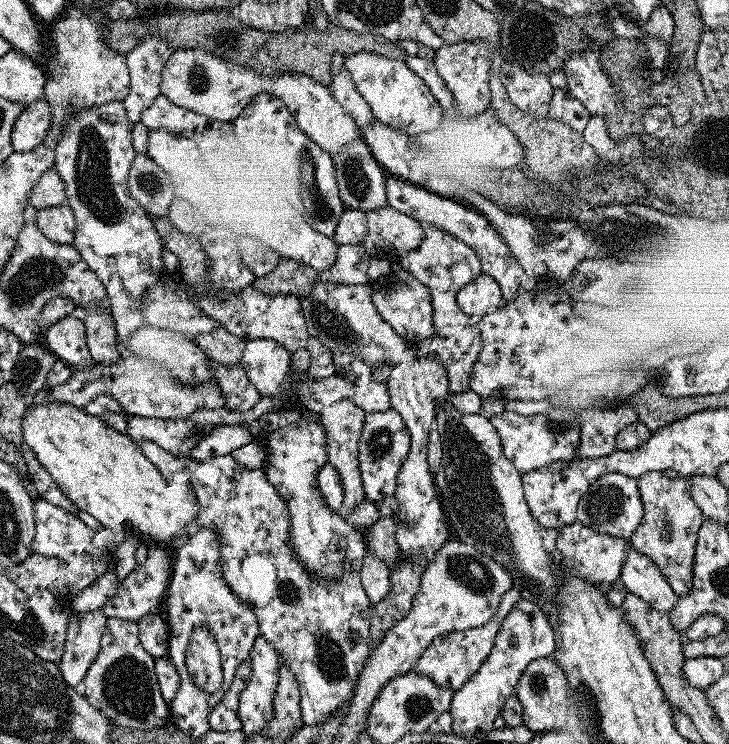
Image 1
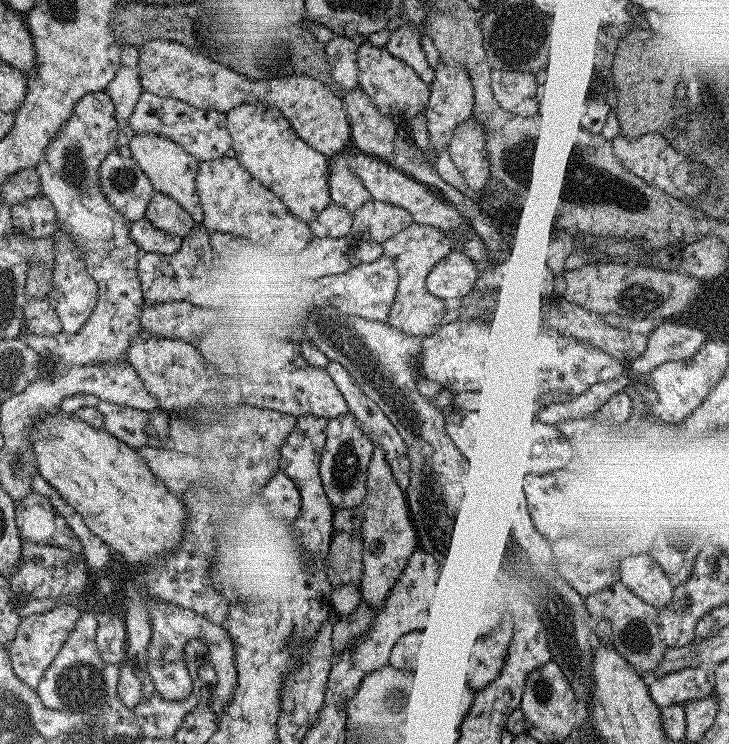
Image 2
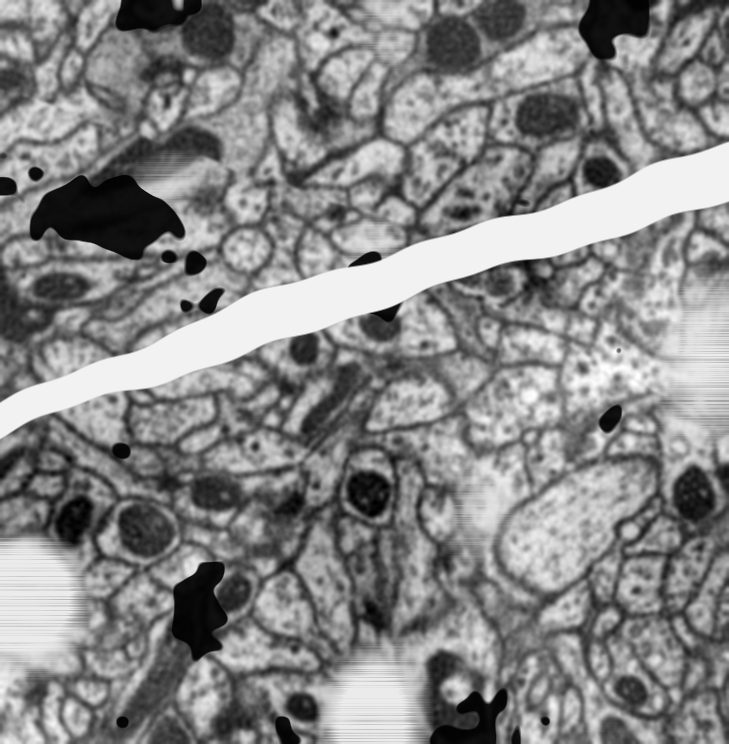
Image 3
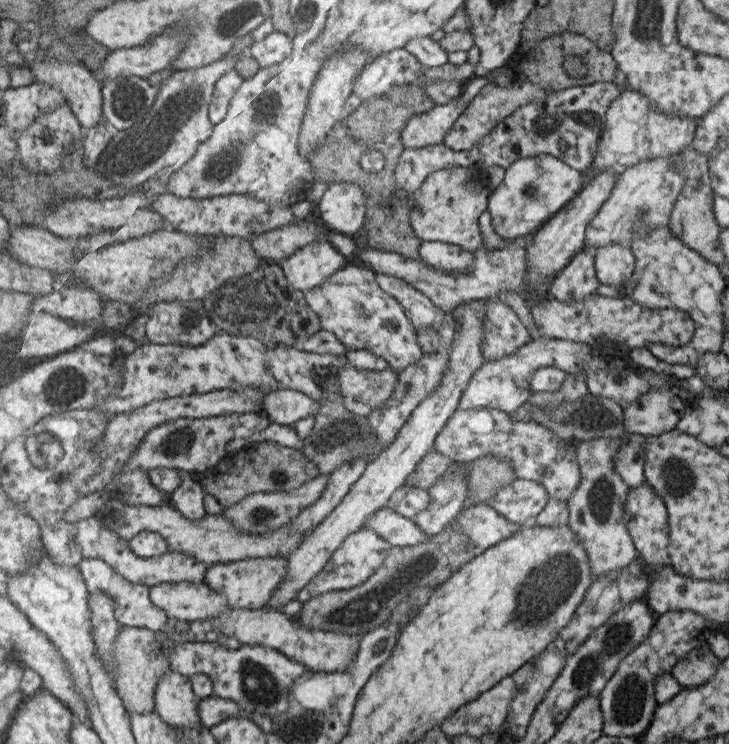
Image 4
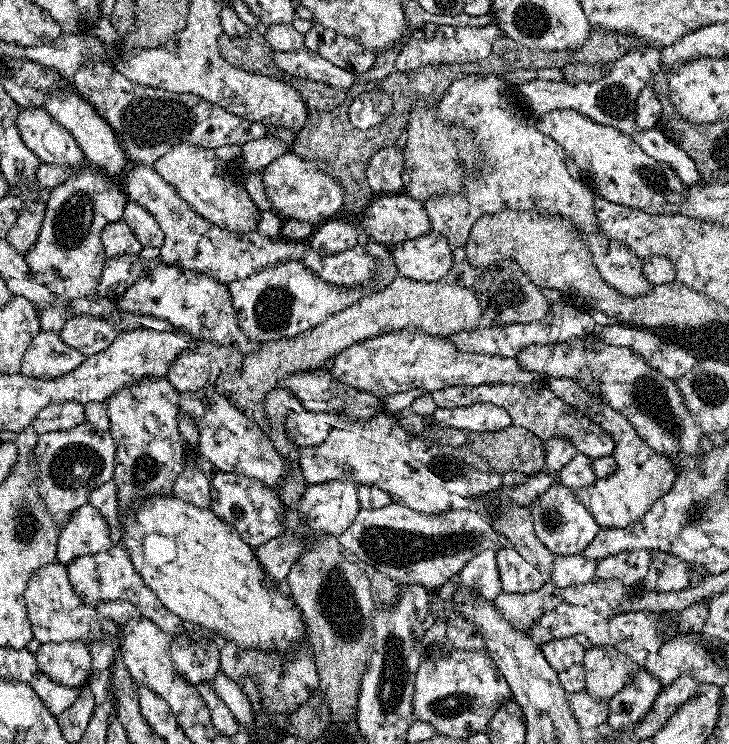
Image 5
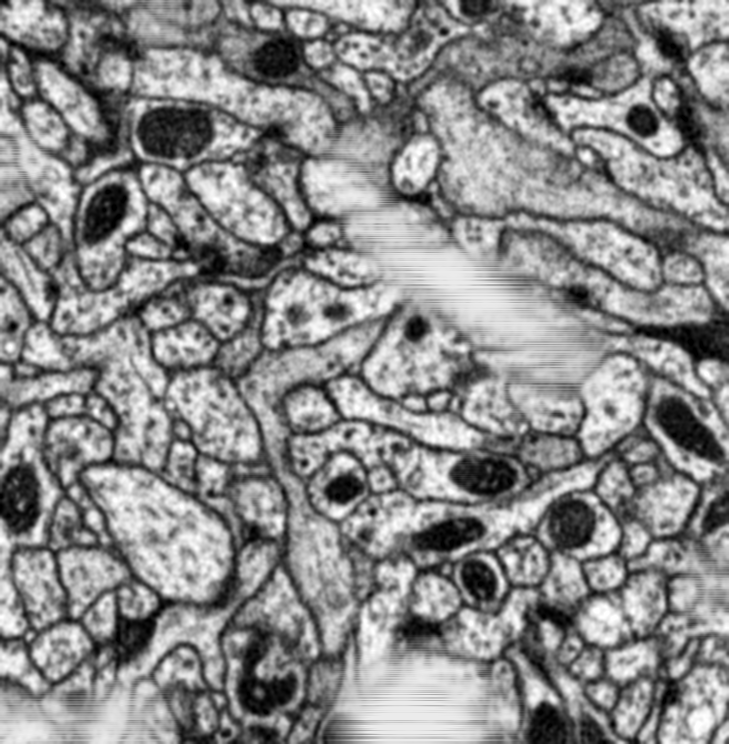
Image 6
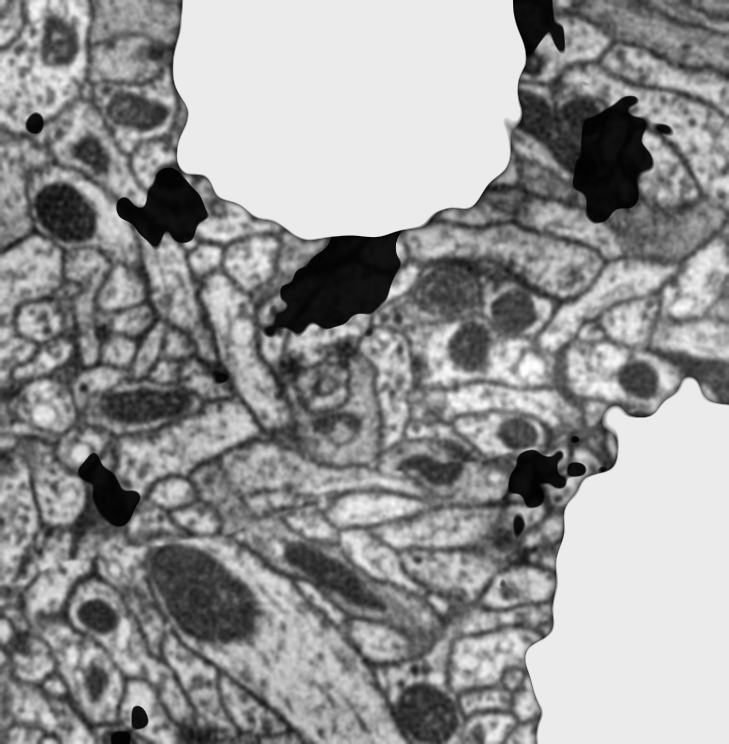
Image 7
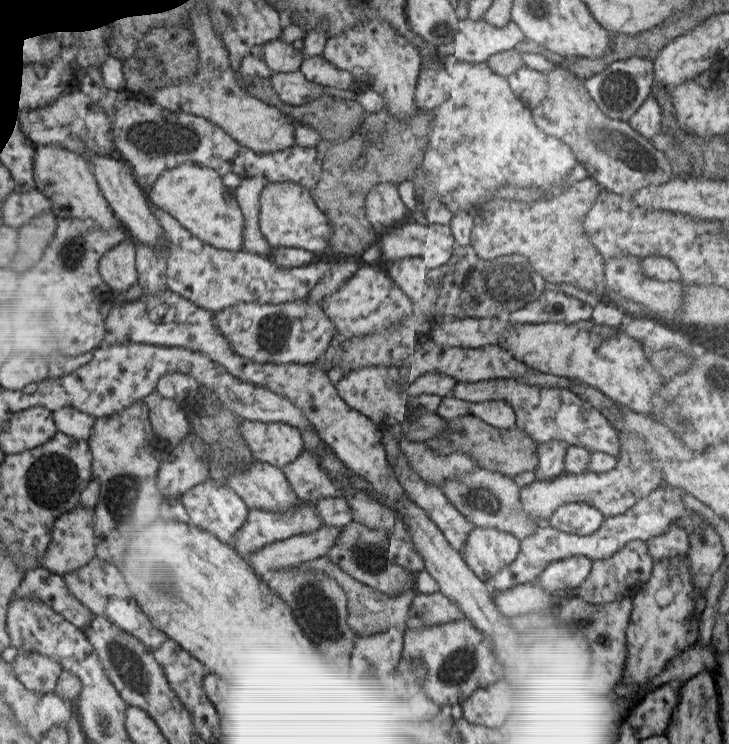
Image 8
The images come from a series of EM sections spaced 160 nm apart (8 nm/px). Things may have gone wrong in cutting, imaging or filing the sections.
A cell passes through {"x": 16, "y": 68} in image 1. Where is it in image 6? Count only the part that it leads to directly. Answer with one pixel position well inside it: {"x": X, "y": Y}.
{"x": 45, "y": 125}

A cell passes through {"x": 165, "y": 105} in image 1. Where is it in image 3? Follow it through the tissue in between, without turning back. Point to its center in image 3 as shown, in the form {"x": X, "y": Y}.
{"x": 536, "y": 115}

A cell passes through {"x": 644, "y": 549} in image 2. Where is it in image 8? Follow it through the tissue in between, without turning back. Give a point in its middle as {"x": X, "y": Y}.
{"x": 576, "y": 519}

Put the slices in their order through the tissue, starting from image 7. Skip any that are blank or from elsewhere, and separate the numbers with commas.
7, 4, 8, 5, 6, 3, 2, 1

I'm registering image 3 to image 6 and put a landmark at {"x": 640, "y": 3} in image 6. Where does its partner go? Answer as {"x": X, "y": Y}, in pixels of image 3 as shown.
{"x": 96, "y": 1}

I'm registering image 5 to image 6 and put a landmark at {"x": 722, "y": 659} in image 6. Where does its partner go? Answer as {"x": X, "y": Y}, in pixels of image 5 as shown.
{"x": 709, "y": 651}

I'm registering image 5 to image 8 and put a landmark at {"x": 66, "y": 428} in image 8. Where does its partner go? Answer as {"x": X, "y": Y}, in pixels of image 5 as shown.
{"x": 80, "y": 419}

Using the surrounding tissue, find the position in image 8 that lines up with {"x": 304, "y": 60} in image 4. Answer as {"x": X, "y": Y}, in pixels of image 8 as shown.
{"x": 416, "y": 68}

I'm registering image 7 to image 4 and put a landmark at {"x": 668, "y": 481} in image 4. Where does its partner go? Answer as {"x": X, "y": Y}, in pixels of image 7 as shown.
{"x": 42, "y": 474}

